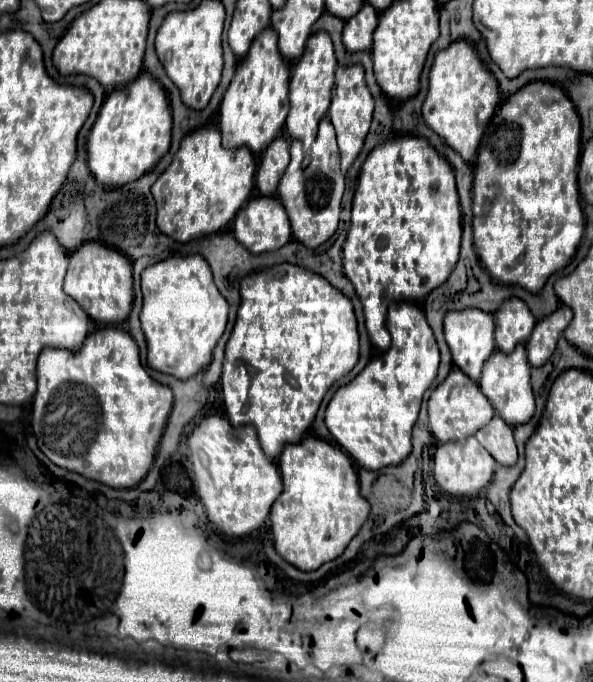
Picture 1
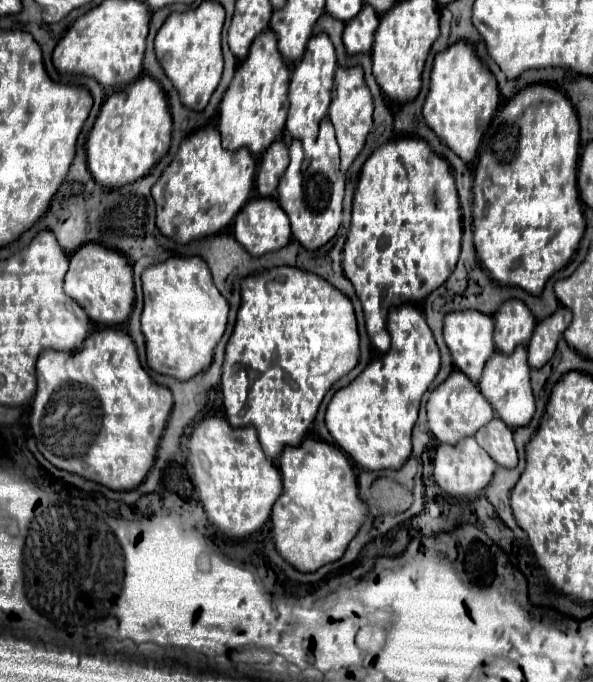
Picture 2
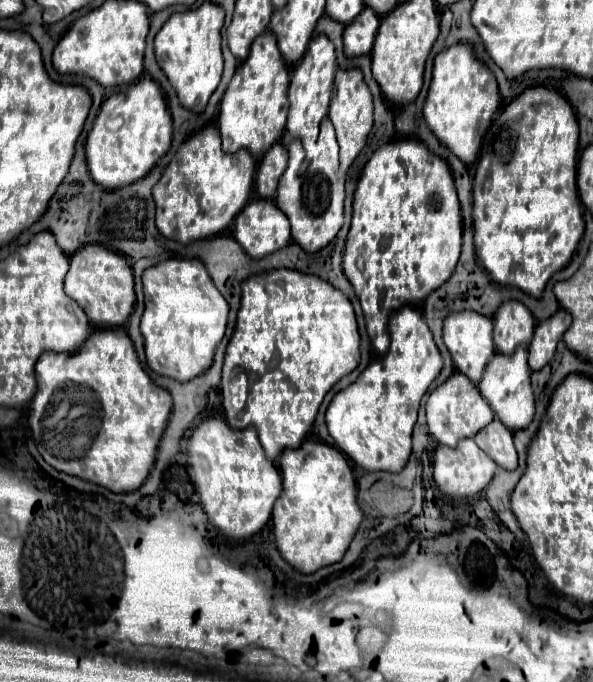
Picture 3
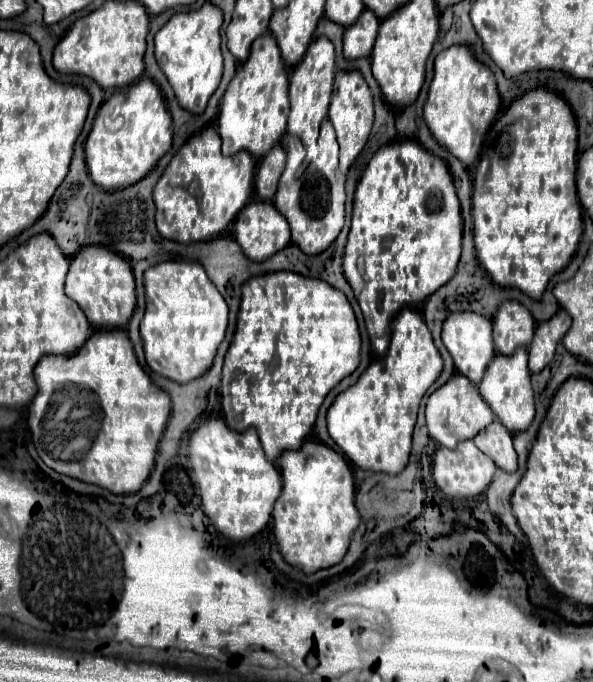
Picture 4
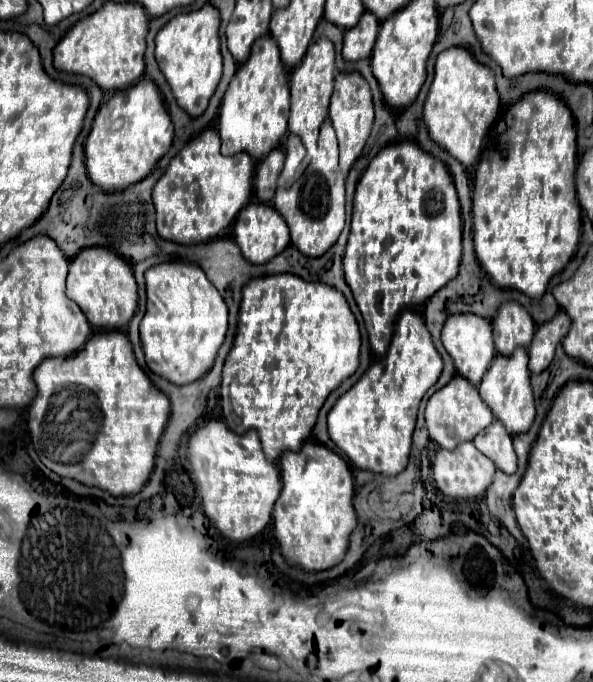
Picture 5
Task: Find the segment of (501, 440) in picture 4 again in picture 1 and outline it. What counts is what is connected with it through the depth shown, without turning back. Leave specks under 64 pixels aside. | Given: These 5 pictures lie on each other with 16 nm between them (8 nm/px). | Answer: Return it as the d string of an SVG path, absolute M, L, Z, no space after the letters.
M494 416L484 428L480 428L476 432L476 438L500 464L508 466L516 462L518 450L514 442L514 430L508 424L504 424L500 416Z

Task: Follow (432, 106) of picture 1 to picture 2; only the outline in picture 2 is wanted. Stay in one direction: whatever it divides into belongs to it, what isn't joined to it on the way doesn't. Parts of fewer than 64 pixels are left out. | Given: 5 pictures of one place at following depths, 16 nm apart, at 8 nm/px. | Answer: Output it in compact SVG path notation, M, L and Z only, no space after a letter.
M456 42L452 46L448 46L446 50L438 52L434 58L434 66L430 72L430 90L422 108L424 120L426 124L440 136L440 140L450 146L464 162L472 162L478 154L478 146L480 140L484 136L486 126L490 124L496 108L500 104L500 90L498 90L498 82L494 78L494 74L480 62L480 58L476 56L476 52L472 50L472 46L468 42Z

